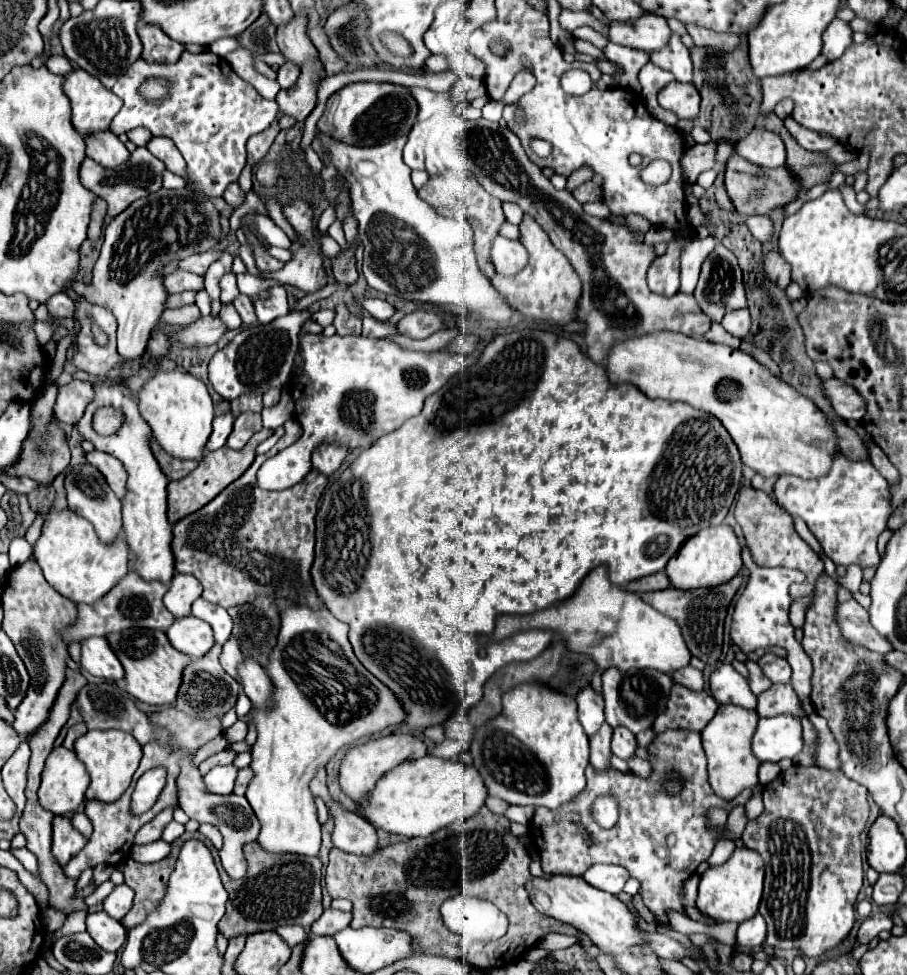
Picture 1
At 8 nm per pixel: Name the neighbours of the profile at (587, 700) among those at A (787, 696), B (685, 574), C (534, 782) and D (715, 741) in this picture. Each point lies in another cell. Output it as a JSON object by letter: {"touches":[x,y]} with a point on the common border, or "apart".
{"A":"apart","B":"apart","C":{"touches":[579,719]},"D":"apart"}

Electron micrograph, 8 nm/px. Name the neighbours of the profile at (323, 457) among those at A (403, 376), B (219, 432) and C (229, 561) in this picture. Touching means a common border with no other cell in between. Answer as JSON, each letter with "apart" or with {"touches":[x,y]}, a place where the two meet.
{"A":{"touches":[329,444]},"B":"apart","C":{"touches":[319,471]}}

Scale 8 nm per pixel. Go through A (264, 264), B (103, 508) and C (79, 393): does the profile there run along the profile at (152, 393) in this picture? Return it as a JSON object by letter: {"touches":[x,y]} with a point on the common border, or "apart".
{"A":"apart","B":"apart","C":"apart"}

